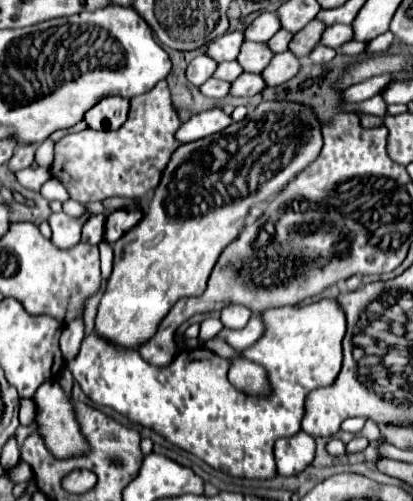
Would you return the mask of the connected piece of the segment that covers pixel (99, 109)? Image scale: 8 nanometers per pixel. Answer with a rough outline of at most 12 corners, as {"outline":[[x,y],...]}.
{"outline":[[119,96],[99,100],[85,114],[95,130],[121,128],[129,100]]}

